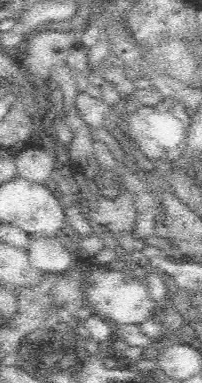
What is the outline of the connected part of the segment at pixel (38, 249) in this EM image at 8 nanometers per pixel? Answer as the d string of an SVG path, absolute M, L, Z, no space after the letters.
M59 235L30 237L30 247L27 250L27 258L32 267L41 269L44 273L55 273L57 275L66 271L73 262L69 246L64 246Z

